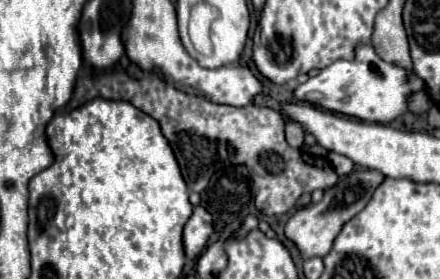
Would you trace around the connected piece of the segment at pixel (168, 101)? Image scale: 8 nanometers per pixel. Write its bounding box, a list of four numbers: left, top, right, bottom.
[66,71,338,215]

